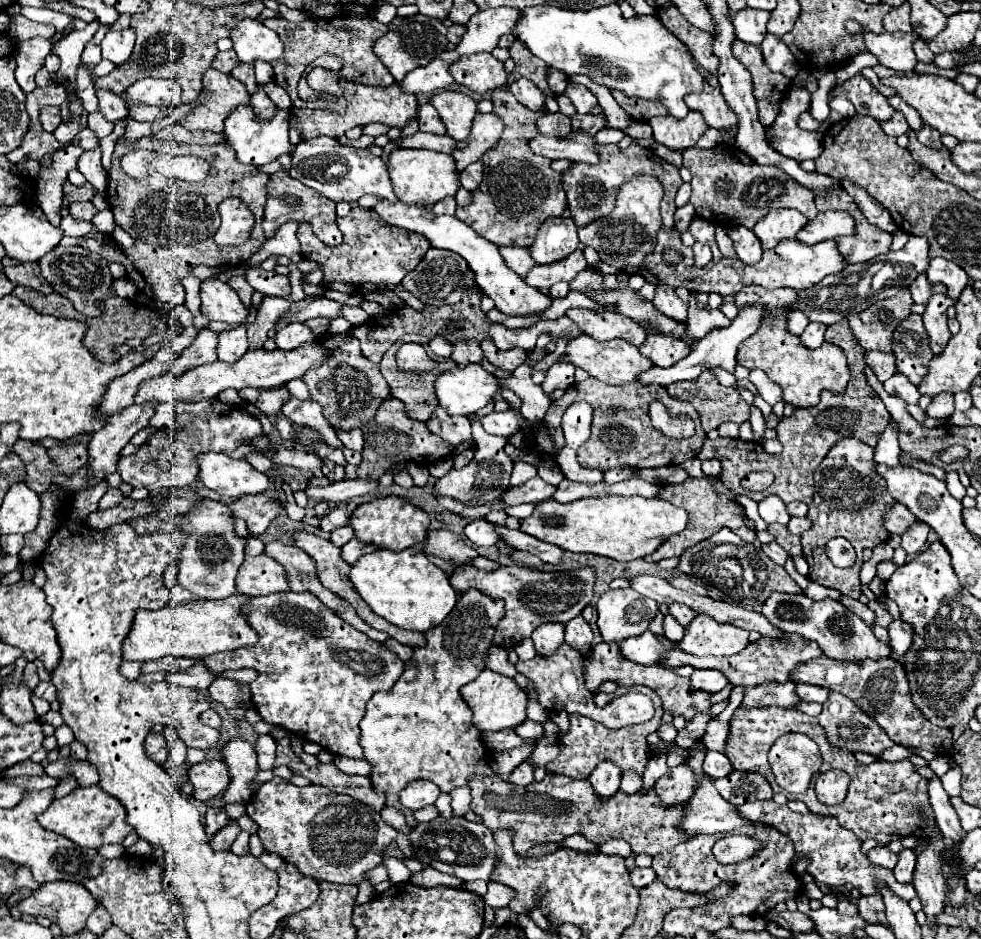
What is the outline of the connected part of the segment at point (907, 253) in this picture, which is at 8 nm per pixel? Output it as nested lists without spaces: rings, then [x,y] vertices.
[[[910,235],[908,243],[900,251],[880,255],[880,257],[876,257],[876,261],[888,261],[892,265],[908,265],[908,267],[914,267],[918,273],[924,273],[924,269],[930,263],[930,259],[928,259],[928,241],[924,237]]]

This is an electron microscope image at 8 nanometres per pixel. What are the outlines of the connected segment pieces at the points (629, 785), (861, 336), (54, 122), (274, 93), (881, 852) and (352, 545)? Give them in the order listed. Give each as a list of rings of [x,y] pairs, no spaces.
[[[626,771],[626,773],[622,775],[622,785],[620,785],[620,791],[622,791],[622,793],[632,795],[632,793],[636,793],[640,787],[642,787],[642,779],[640,779],[636,773]]]
[[[902,287],[894,297],[878,301],[866,311],[848,317],[858,345],[866,351],[892,351],[892,333],[896,331],[896,325],[910,315],[912,303],[909,289]]]
[[[44,107],[40,111],[40,123],[44,127],[44,131],[52,133],[52,129],[56,129],[60,125],[60,109],[58,107]]]
[[[270,81],[270,83],[266,83],[266,85],[264,85],[264,89],[266,89],[268,97],[274,101],[274,105],[276,105],[276,107],[282,107],[282,109],[290,111],[292,101],[290,101],[288,93],[286,93],[282,87],[278,87],[274,81]]]
[[[874,847],[870,849],[868,853],[868,859],[880,867],[886,867],[886,869],[894,869],[896,867],[896,861],[898,861],[898,855],[892,853],[888,847]]]
[[[352,539],[352,541],[348,541],[344,547],[342,547],[342,557],[350,563],[350,565],[354,565],[364,553],[372,553],[374,549],[378,549],[376,545],[364,545],[364,541],[360,541],[360,539]]]

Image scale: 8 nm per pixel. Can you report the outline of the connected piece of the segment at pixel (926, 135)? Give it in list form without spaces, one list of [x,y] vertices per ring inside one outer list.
[[[924,125],[924,127],[918,131],[918,141],[924,143],[924,145],[928,145],[928,147],[944,147],[944,145],[940,143],[940,133],[934,131],[934,129],[928,127],[928,125]]]

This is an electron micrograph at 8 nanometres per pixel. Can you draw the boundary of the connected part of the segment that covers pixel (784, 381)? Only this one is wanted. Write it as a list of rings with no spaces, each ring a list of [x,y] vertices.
[[[750,285],[744,287],[738,295],[736,295],[736,305],[766,305],[768,313],[760,325],[760,329],[748,337],[748,341],[744,341],[738,349],[738,363],[742,363],[746,369],[762,369],[770,381],[778,383],[782,387],[782,399],[784,403],[790,403],[798,409],[808,409],[818,405],[820,401],[820,393],[824,389],[832,391],[832,393],[844,393],[844,389],[848,387],[850,381],[850,369],[846,363],[846,355],[842,353],[840,347],[832,345],[832,343],[824,343],[822,347],[810,351],[806,347],[800,345],[800,339],[790,335],[786,329],[786,305],[796,301],[796,291],[794,289],[772,289],[766,291],[758,285]]]

